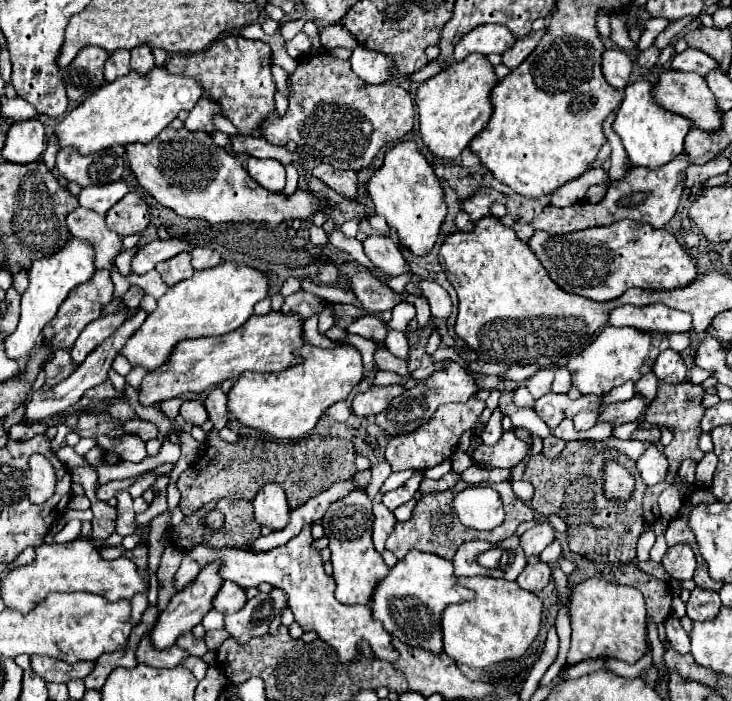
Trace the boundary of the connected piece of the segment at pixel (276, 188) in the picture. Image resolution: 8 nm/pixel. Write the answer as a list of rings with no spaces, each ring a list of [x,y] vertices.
[[[248,158],[248,174],[266,190],[270,192],[282,192],[284,190],[284,182],[286,182],[286,174],[284,174],[284,166],[280,166],[280,162],[276,160],[258,160],[258,158]]]

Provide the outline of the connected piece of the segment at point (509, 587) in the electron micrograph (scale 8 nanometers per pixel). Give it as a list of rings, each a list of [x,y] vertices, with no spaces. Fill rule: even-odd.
[[[456,578],[462,586],[476,592],[476,598],[462,604],[452,604],[444,610],[442,634],[444,634],[444,652],[454,658],[458,664],[470,668],[486,668],[490,664],[520,658],[536,638],[542,618],[542,602],[536,594],[520,588],[516,582],[502,578]],[[486,632],[486,634],[474,634]]]

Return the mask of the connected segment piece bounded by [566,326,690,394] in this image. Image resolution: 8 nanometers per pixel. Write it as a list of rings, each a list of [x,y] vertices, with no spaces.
[[[604,326],[596,340],[584,348],[580,354],[570,356],[568,370],[572,374],[572,382],[578,386],[582,394],[608,394],[614,386],[624,384],[626,380],[638,380],[642,374],[650,372],[658,354],[666,348],[674,348],[682,352],[688,348],[690,336],[688,332],[682,334],[646,334],[636,328],[612,328]]]

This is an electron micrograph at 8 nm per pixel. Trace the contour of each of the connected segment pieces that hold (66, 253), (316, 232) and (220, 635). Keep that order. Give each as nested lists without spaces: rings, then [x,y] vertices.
[[[72,238],[68,242],[68,246],[64,246],[62,250],[58,250],[54,256],[50,258],[42,258],[42,260],[36,260],[28,272],[30,276],[30,284],[26,288],[26,292],[22,294],[22,304],[20,304],[20,322],[18,322],[18,328],[6,336],[4,340],[4,352],[8,358],[12,360],[18,360],[22,356],[28,356],[32,352],[32,348],[36,346],[36,342],[40,340],[40,332],[42,328],[56,316],[58,312],[58,306],[64,302],[64,298],[68,296],[68,292],[72,288],[76,288],[78,284],[84,284],[88,282],[94,272],[96,272],[96,266],[94,266],[94,250],[90,244],[78,240],[78,238]]]
[[[312,225],[309,229],[310,242],[314,246],[329,246],[329,241],[322,227]]]
[[[222,628],[220,630],[207,631],[203,639],[206,642],[208,649],[215,652],[219,649],[222,642],[224,642],[224,640],[228,639],[229,637],[230,635],[228,632]]]

